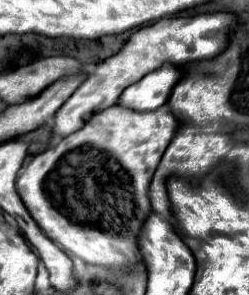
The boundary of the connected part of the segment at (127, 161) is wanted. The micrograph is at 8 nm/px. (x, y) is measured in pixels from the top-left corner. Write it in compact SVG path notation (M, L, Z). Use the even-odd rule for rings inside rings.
M119 105L109 107L103 113L95 113L91 121L51 147L37 153L17 179L17 193L29 209L31 217L45 231L45 235L61 249L71 251L79 259L93 265L123 267L133 265L141 257L137 253L137 233L151 211L147 189L157 169L157 161L177 131L177 119L169 113L169 107L155 111L133 111Z

